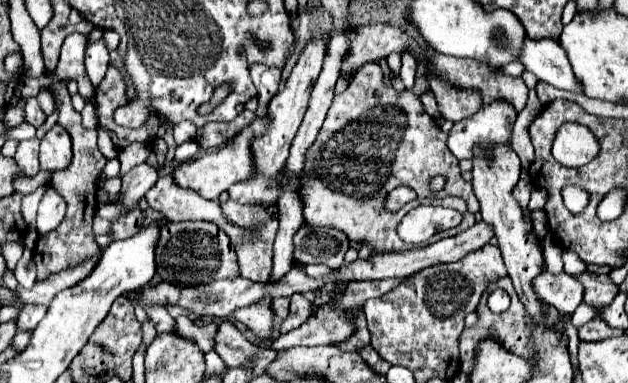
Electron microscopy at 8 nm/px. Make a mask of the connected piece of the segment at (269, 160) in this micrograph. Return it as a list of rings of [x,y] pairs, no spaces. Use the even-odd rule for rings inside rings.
[[[320,35],[320,37],[314,37],[308,41],[308,45],[304,47],[304,51],[300,53],[298,57],[298,63],[294,65],[288,81],[286,81],[286,87],[276,93],[276,97],[270,101],[270,107],[268,107],[268,113],[272,115],[272,123],[268,127],[268,131],[258,137],[254,141],[254,149],[252,153],[256,155],[256,177],[252,177],[252,181],[246,181],[246,183],[236,183],[232,185],[232,189],[228,191],[230,193],[230,199],[238,201],[238,203],[252,203],[252,201],[260,201],[260,203],[276,203],[278,199],[278,193],[276,193],[276,187],[272,185],[272,179],[276,177],[276,173],[284,167],[286,159],[288,159],[288,151],[290,151],[290,145],[292,145],[292,139],[302,123],[302,117],[306,113],[306,107],[308,107],[308,99],[310,99],[310,93],[312,93],[312,87],[316,83],[316,77],[320,75],[322,71],[322,63],[324,63],[324,55],[326,55],[326,47],[328,47],[328,35]]]

